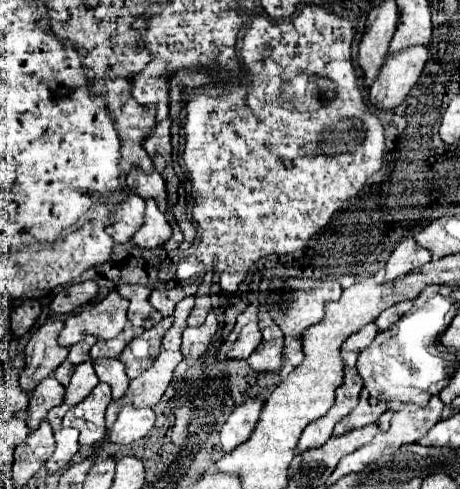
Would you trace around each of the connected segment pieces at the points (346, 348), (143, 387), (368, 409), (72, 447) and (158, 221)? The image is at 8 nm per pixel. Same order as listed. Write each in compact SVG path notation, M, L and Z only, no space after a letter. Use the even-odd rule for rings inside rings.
M370 323L370 325L364 325L360 331L352 333L352 335L344 341L342 351L340 351L342 361L344 361L344 367L350 369L350 367L356 365L358 353L360 353L362 349L366 349L366 347L374 341L374 335L376 335L376 333L378 333L378 327L376 327L374 323Z
M166 349L160 351L160 355L152 363L152 367L130 381L126 395L120 401L112 401L108 405L106 425L110 427L110 423L114 423L114 415L118 413L118 407L122 403L132 403L138 409L140 407L154 407L162 399L166 387L170 385L170 381L174 377L174 369L180 361L182 361L180 351L166 351Z
M364 389L360 393L360 401L354 407L352 413L348 413L348 417L344 417L336 427L334 427L334 435L340 437L346 431L354 431L358 427L364 427L368 423L376 423L378 417L386 411L386 403L378 403L378 405L370 405L368 403L368 391Z
M60 427L54 433L56 439L56 451L52 453L52 457L46 461L46 469L50 473L62 469L66 463L70 463L74 459L74 455L78 453L78 431L76 429L66 429Z
M146 199L146 213L144 213L144 223L142 227L134 233L132 241L138 247L158 247L166 239L170 239L172 229L164 217L164 213L158 209L154 199Z

